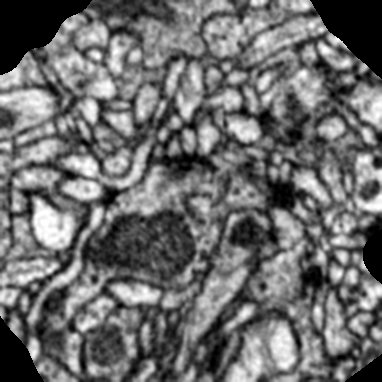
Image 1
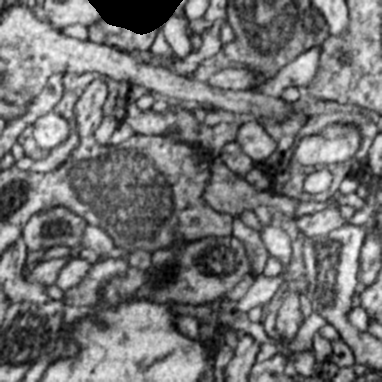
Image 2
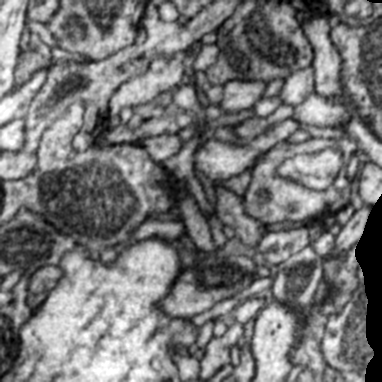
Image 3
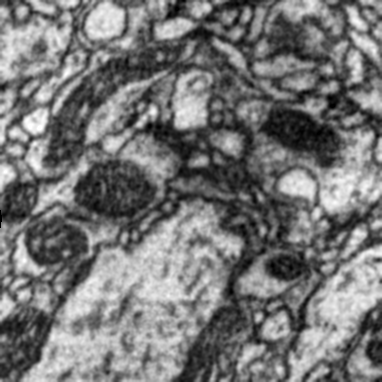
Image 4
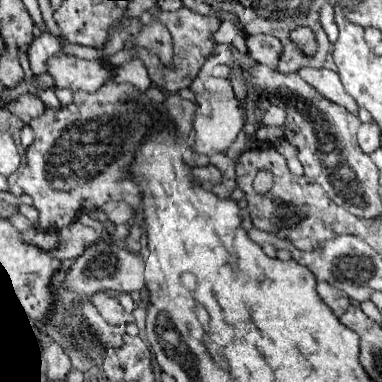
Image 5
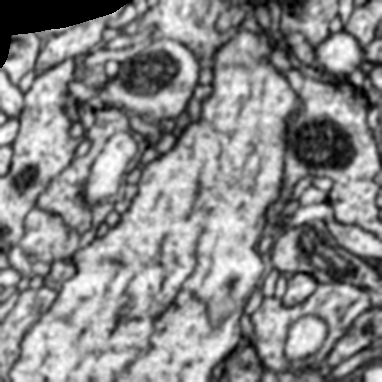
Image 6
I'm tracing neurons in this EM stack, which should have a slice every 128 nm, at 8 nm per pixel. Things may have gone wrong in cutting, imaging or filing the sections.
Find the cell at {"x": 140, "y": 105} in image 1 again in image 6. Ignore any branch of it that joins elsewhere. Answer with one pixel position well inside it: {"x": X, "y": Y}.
{"x": 341, "y": 54}

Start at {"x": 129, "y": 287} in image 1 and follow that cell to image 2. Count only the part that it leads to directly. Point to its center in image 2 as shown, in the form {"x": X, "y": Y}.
{"x": 96, "y": 239}

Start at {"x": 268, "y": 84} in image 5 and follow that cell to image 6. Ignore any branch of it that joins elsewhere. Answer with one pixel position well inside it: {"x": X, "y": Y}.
{"x": 43, "y": 149}

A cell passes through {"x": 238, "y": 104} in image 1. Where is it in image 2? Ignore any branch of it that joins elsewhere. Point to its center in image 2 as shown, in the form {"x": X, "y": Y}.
{"x": 255, "y": 141}

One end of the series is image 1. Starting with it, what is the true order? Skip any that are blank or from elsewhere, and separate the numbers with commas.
1, 2, 3, 4, 5, 6

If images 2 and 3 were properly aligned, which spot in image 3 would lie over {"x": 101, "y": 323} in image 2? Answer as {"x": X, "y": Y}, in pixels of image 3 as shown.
{"x": 65, "y": 336}

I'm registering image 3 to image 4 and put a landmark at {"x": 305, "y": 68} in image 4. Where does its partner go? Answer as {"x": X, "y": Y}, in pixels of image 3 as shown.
{"x": 274, "y": 76}

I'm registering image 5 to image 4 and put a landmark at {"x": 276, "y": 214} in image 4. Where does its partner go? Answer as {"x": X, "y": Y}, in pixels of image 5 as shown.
{"x": 134, "y": 213}

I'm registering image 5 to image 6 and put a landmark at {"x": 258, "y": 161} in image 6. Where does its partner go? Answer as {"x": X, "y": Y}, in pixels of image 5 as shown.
{"x": 136, "y": 171}

